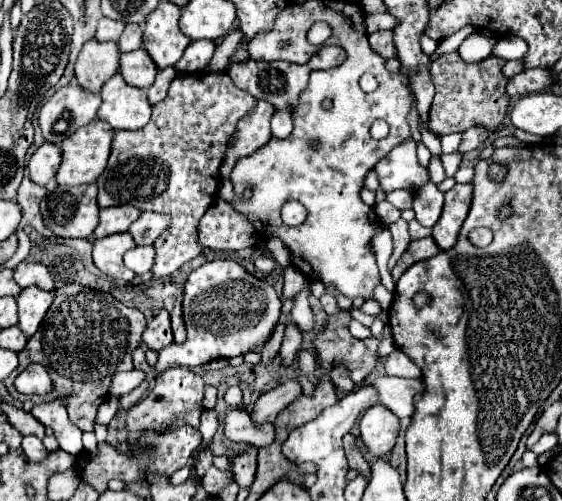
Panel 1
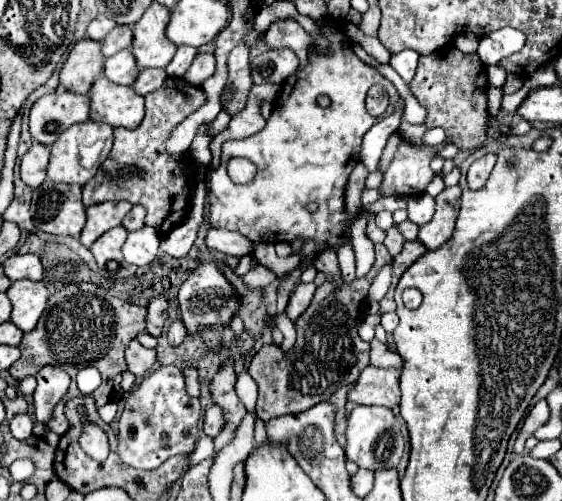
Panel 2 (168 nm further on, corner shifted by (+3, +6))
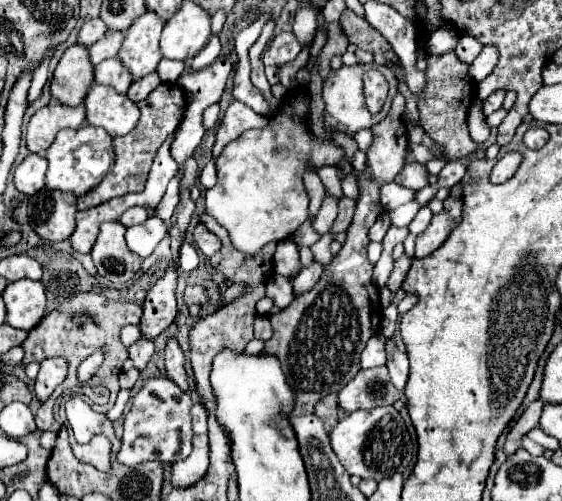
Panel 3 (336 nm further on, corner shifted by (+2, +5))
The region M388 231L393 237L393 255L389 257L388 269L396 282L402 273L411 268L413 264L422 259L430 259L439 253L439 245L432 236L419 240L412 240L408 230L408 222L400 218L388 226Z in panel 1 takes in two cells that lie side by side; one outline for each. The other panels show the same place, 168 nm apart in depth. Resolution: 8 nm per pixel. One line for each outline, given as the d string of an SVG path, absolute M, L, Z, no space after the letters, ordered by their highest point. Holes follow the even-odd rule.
M400 218L392 225L389 225L388 231L390 231L391 237L393 237L393 255L388 260L388 269L392 270L392 267L396 265L397 260L403 255L412 239L408 230L408 222L405 219Z
M432 236L410 241L403 255L401 255L396 265L390 270L393 280L395 282L398 281L407 268L411 268L413 264L422 259L434 257L439 251L439 245L435 243L435 239L433 239Z

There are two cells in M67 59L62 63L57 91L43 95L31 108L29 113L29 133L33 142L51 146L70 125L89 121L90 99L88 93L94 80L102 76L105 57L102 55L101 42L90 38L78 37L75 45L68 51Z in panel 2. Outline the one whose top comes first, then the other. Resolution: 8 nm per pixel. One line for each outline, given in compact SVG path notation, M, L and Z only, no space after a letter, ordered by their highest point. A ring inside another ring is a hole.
M78 37L68 52L59 73L59 86L65 91L86 95L94 80L102 76L105 57L102 55L101 42Z
M60 87L40 97L27 112L33 142L51 146L70 125L89 121L90 99L88 94L79 95Z

